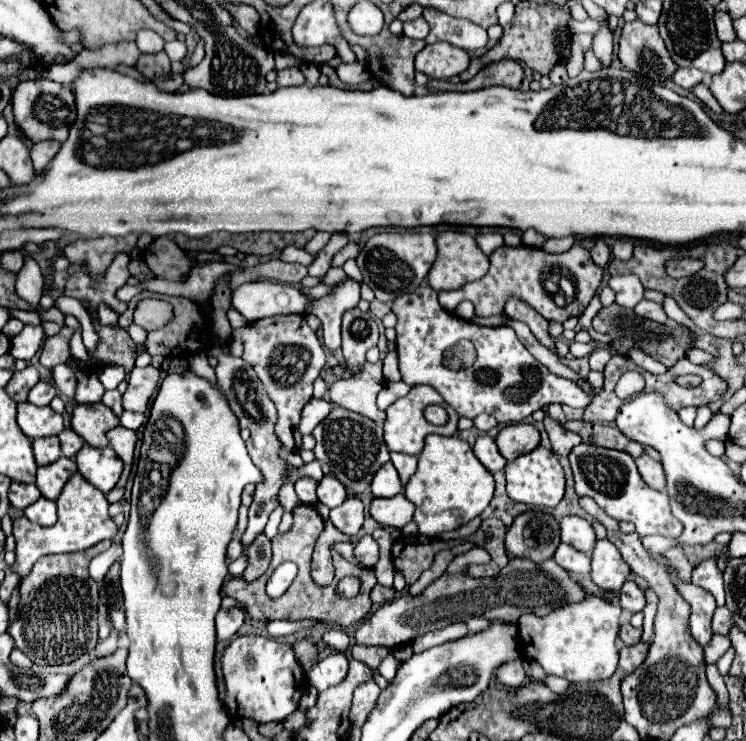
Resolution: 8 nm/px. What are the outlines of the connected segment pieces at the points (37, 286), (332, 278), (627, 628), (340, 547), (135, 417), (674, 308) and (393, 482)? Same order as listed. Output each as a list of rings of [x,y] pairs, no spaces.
[[[26,255],[24,267],[16,275],[16,293],[20,299],[28,301],[30,305],[38,305],[40,295],[42,295],[42,271],[34,257]]]
[[[331,267],[328,272],[331,272],[331,274],[324,277],[324,284],[334,285],[342,280],[351,279],[345,274],[342,267]]]
[[[622,625],[622,627],[620,627],[620,639],[622,639],[622,643],[624,643],[626,647],[636,645],[636,643],[640,643],[640,639],[642,639],[642,629],[634,629],[632,625]]]
[[[336,543],[334,545],[334,549],[346,559],[346,561],[350,561],[352,565],[360,565],[360,563],[356,563],[356,559],[354,559],[354,543]]]
[[[122,411],[122,415],[120,415],[120,425],[126,427],[126,429],[132,429],[132,431],[136,431],[144,421],[146,421],[146,415],[144,413]]]
[[[666,295],[664,297],[664,311],[666,311],[666,315],[670,317],[670,319],[674,319],[676,323],[680,323],[680,325],[684,325],[684,327],[688,327],[688,329],[692,329],[694,327],[694,323],[680,311],[680,307],[678,307],[678,303],[670,297],[670,295]]]
[[[390,461],[384,463],[384,467],[380,467],[380,471],[376,471],[370,489],[372,489],[374,497],[394,497],[402,491],[398,473]]]

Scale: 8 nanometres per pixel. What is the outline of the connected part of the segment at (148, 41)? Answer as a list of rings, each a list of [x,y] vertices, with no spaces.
[[[140,31],[136,37],[136,45],[142,53],[158,53],[164,47],[164,39],[160,35],[156,35],[154,31]]]

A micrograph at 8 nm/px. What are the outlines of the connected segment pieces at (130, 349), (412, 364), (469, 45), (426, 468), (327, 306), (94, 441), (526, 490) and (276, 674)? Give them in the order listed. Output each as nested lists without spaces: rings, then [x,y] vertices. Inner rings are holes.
[[[96,319],[96,331],[100,335],[98,349],[92,353],[92,357],[100,359],[102,363],[112,363],[112,365],[122,365],[130,373],[136,361],[136,343],[124,329],[112,329],[112,327],[102,327]]]
[[[420,285],[416,291],[400,295],[392,311],[398,317],[396,351],[400,357],[402,381],[410,387],[434,387],[460,417],[474,419],[480,413],[488,413],[494,415],[500,425],[512,425],[550,403],[588,407],[592,401],[574,381],[550,375],[544,365],[536,363],[512,327],[480,327],[444,311],[438,303],[438,293],[430,285]],[[460,339],[470,339],[478,357],[472,367],[450,371],[444,365],[444,351]],[[486,371],[496,375],[486,375]]]
[[[424,9],[424,19],[430,25],[426,44],[446,41],[464,51],[472,51],[472,49],[482,49],[488,43],[486,29],[468,19],[450,17],[436,9]]]
[[[428,435],[424,451],[418,457],[418,469],[410,477],[404,495],[416,505],[414,521],[426,537],[458,529],[478,517],[494,493],[492,473],[476,459],[472,447],[460,437]]]
[[[344,281],[330,295],[316,299],[316,303],[308,309],[308,313],[314,313],[322,321],[324,345],[330,353],[341,347],[342,315],[354,307],[352,297],[360,297],[360,283]]]
[[[104,403],[76,405],[72,411],[72,429],[92,447],[108,447],[106,433],[118,425],[118,417]]]
[[[536,447],[534,451],[520,455],[518,459],[506,463],[506,491],[512,501],[536,505],[536,507],[556,507],[564,495],[564,471],[556,455],[550,449]]]
[[[238,635],[222,653],[220,659],[226,699],[224,707],[234,721],[252,719],[256,723],[284,721],[296,711],[296,687],[306,687],[302,667],[294,655],[294,649],[270,637],[260,635]]]

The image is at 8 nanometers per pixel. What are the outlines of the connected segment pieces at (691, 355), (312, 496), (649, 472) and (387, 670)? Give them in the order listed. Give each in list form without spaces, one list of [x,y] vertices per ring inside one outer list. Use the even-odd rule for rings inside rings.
[[[692,348],[686,353],[686,358],[692,363],[698,365],[707,365],[712,363],[714,356],[701,349]]]
[[[302,477],[296,481],[296,493],[302,503],[312,503],[316,501],[316,481],[310,477]]]
[[[642,455],[636,459],[636,465],[638,465],[638,471],[644,479],[644,483],[656,491],[664,491],[666,489],[666,479],[664,479],[664,471],[662,471],[662,465],[656,463],[650,455]]]
[[[390,652],[381,662],[378,671],[388,682],[390,682],[394,679],[397,668],[398,662],[394,658],[393,653]]]

